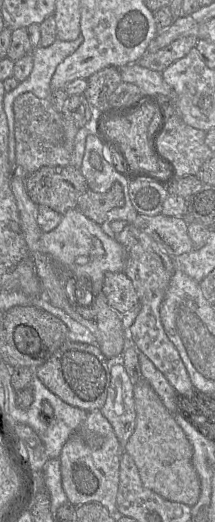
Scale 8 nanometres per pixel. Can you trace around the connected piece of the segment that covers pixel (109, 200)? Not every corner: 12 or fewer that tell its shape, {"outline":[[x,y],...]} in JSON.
{"outline":[[120,184],[106,193],[88,189],[77,208],[101,225],[114,208],[122,207]]}

